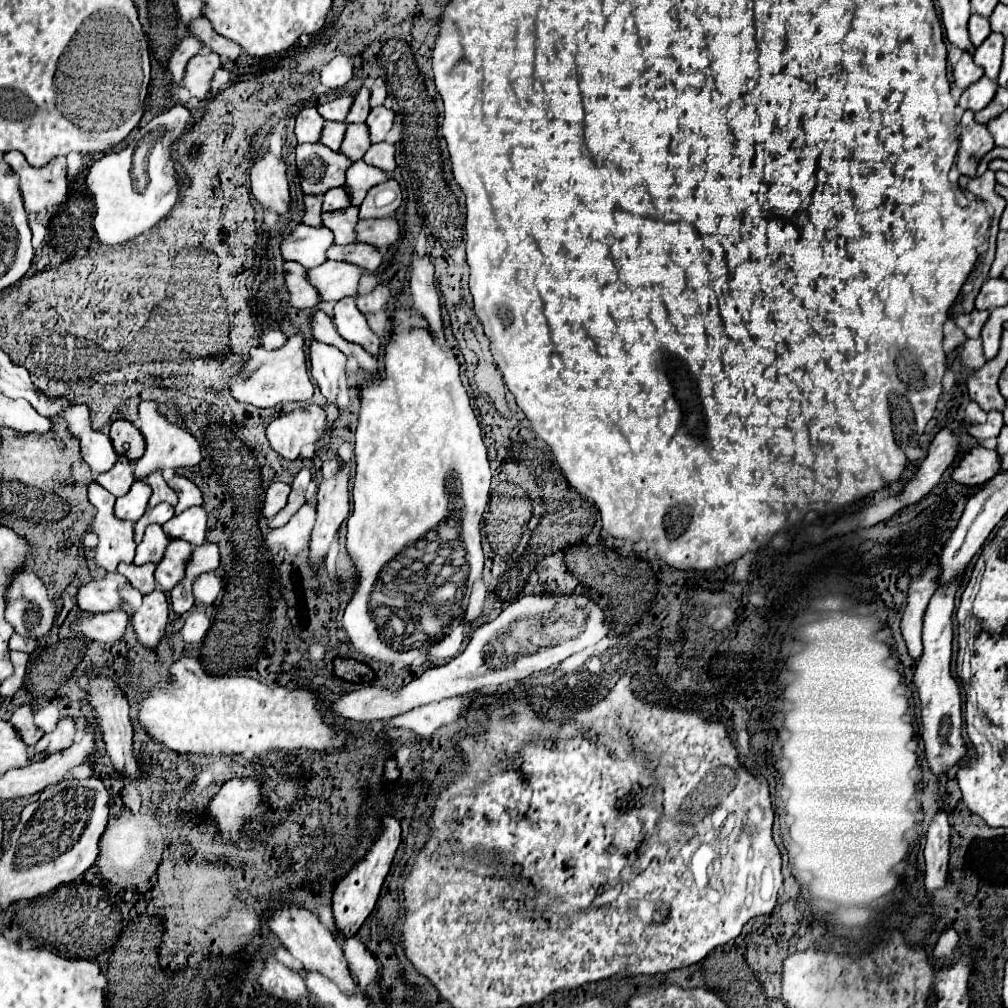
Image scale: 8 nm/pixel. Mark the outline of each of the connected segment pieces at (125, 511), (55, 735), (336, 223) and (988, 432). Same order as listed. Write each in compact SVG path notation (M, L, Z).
M134 481L130 491L122 497L116 499L116 515L118 519L128 519L128 521L138 521L146 507L148 507L148 499L150 499L152 491L150 491L150 485L146 485L144 481Z
M64 717L52 733L46 733L46 735L42 737L42 739L46 739L46 747L44 747L44 745L40 747L42 741L38 741L38 743L34 745L34 753L38 753L38 749L40 749L40 751L48 751L48 753L56 753L56 751L60 751L60 749L66 749L66 747L70 747L70 743L74 741L74 735L76 735L74 719L72 719L72 717Z
M350 205L342 211L330 211L322 215L324 225L334 231L334 243L336 245L348 245L354 241L354 227L360 221L358 207Z
M990 411L988 413L988 421L982 425L972 425L968 429L970 435L974 435L976 439L990 439L990 437L998 437L998 431L1004 427L1004 419L998 411Z

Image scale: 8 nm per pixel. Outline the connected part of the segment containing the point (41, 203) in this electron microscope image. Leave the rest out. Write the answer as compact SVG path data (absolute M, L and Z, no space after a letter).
M10 151L4 161L20 177L20 191L28 213L40 213L68 199L66 157L54 157L46 167L32 167L20 151Z

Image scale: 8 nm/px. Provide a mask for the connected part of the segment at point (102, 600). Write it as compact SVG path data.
M108 575L100 581L90 581L78 591L78 607L88 613L106 613L122 607L120 589L126 587L126 579L122 575Z

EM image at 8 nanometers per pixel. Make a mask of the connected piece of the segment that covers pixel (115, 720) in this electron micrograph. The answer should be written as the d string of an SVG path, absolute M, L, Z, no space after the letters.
M90 673L84 675L84 689L90 693L90 705L94 707L94 717L96 717L96 725L104 735L106 741L106 751L108 757L112 759L114 769L128 779L138 779L142 775L142 767L140 761L134 755L134 729L130 723L130 715L128 715L128 701L122 695L120 689L116 689L116 685L110 679L100 679L100 677L92 677Z

